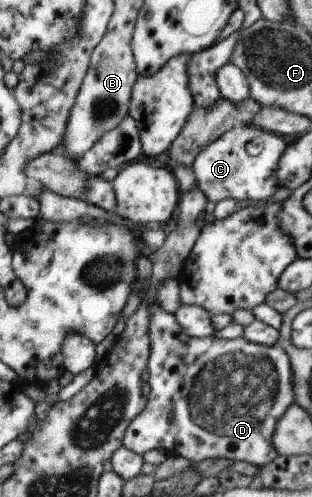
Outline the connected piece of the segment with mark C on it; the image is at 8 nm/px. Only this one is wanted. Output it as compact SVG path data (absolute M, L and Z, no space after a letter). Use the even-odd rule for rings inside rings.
M255 124L238 125L205 147L194 162L195 175L201 191L214 204L225 199L237 201L261 201L269 199L278 188L275 179L277 163L285 150L285 141L280 135L263 131Z

